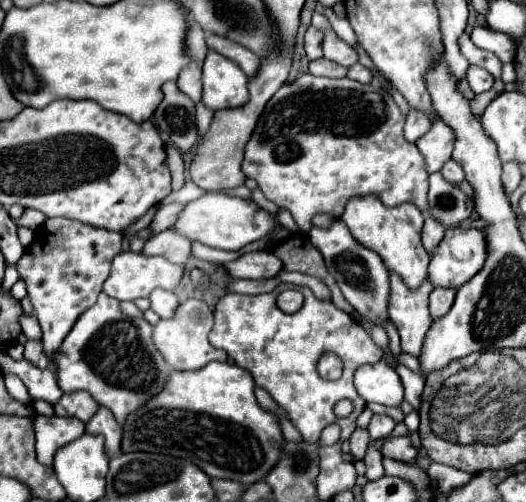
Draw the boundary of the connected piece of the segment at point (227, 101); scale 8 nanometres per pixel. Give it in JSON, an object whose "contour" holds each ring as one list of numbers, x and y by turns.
{"contour":[[208,51,202,67,202,103,212,111,238,107,248,101,248,77,216,51]]}

